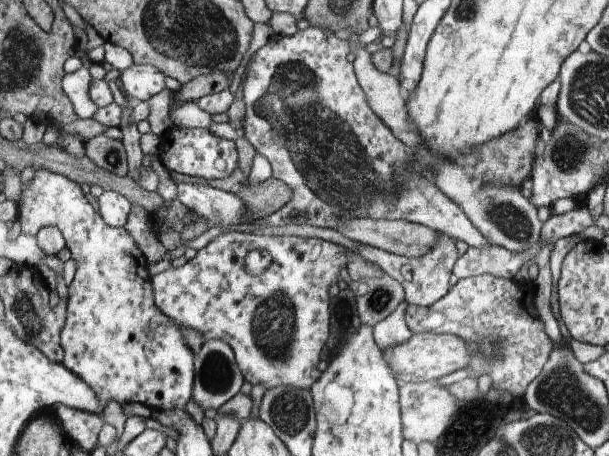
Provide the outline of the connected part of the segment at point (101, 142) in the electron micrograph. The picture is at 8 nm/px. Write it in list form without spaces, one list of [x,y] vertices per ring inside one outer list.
[[[100,135],[91,138],[84,144],[84,147],[85,154],[98,163],[100,168],[124,177],[125,181],[128,180],[129,160],[122,140],[114,140],[108,136]]]

